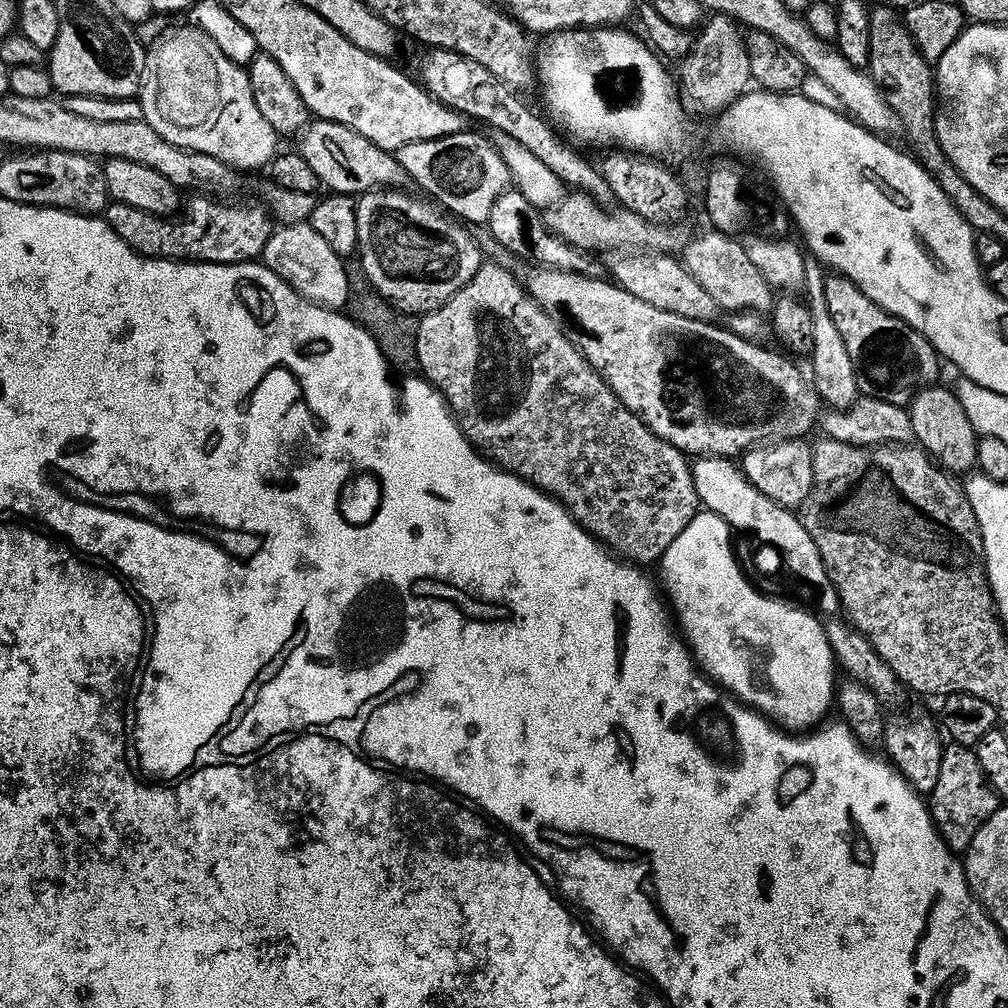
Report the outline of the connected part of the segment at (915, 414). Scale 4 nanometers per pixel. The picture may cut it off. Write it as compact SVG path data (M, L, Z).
M929 386L920 389L915 396L912 397L907 405L910 414L910 426L915 443L923 448L935 463L939 464L945 472L949 474L968 474L976 468L976 442L978 439L974 426L970 424L970 420L966 416L964 409L955 392L951 387L940 388L941 386Z

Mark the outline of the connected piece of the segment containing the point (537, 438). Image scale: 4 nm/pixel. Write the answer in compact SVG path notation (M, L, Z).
M481 263L474 278L470 278L470 282L466 282L466 286L457 290L441 308L435 308L434 311L423 313L419 317L416 329L418 330L416 364L418 368L421 368L419 371L422 373L423 379L444 395L444 401L448 403L452 417L456 419L456 425L462 430L464 437L475 446L481 456L491 460L497 468L503 468L505 472L513 472L515 476L520 476L535 488L540 488L555 500L559 500L572 513L572 517L591 536L596 537L605 548L637 565L655 565L659 561L660 555L670 546L670 542L674 542L674 538L678 538L678 534L682 534L682 530L686 530L686 526L690 526L701 503L694 490L689 457L678 451L670 442L658 438L658 434L650 431L617 398L614 390L610 390L606 381L592 369L588 359L576 349L569 333L557 324L553 316L546 314L546 310L542 310L540 303L532 299L528 289L510 269L503 268L500 264Z

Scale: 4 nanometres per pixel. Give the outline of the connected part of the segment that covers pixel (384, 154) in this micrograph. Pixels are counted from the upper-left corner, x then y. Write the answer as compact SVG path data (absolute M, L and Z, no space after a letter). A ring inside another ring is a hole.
M313 119L299 135L299 140L300 155L316 173L321 185L335 195L361 196L378 187L402 190L413 185L405 168L391 151L376 146L341 123Z

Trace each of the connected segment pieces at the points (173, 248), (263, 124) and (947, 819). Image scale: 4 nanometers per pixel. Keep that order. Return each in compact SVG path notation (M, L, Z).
M196 194L191 198L193 200L189 204L187 201L175 218L155 216L134 206L112 202L104 209L102 219L110 226L110 230L114 230L114 234L118 234L118 238L122 238L122 242L126 242L126 246L155 260L243 264L255 261L263 253L274 231L273 217L263 203L219 204L216 201L219 199L208 194Z
M187 22L173 23L159 40L153 40L144 50L144 69L140 72L138 99L142 106L143 120L150 122L166 142L192 152L210 154L237 170L262 169L278 152L278 137L274 126L262 118L250 90L250 78L241 65L230 62L218 50L218 42L202 34Z
M951 742L945 743L942 754L942 766L938 770L938 783L934 790L927 793L928 813L932 815L932 825L946 842L951 852L963 854L967 852L970 842L974 842L974 834L1001 807L1002 801L990 786L986 774L982 774L982 766L978 766L978 758L971 747Z

